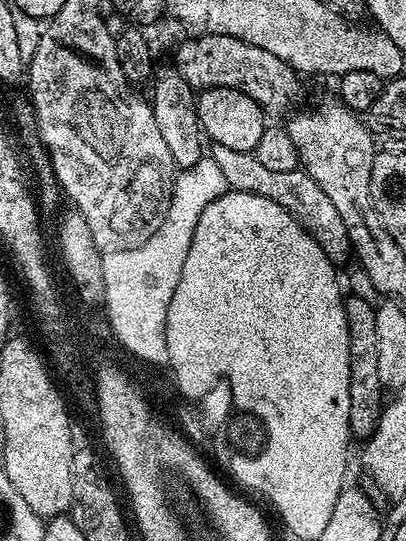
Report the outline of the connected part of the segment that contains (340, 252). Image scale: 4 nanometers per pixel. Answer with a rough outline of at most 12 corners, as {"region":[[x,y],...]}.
{"region":[[212,144],[234,191],[285,207],[335,265],[347,225],[304,169],[274,173],[252,151]]}

